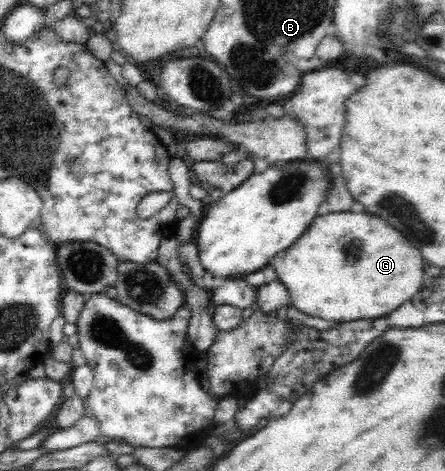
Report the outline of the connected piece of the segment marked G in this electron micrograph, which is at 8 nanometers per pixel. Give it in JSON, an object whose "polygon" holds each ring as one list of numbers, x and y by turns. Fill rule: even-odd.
{"polygon":[[322,210,291,247,273,257,271,266,278,282,286,287,292,307,303,315,321,317,338,324,388,316,405,301,411,301,415,293,421,291,421,285,427,277,427,267,423,267,421,253,411,247,411,243,407,243,399,231,369,213,348,211,333,213]]}

